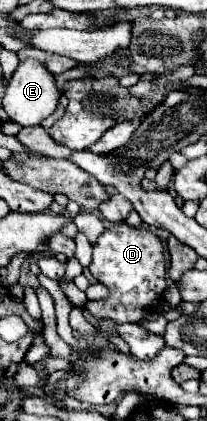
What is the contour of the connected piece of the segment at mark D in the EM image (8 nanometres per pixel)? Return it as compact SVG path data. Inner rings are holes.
M114 223L108 227L94 245L94 259L90 273L98 283L108 287L108 297L100 301L88 301L86 309L96 319L112 319L116 323L140 323L150 317L152 309L164 301L166 291L166 261L162 241L146 227L130 227L126 223Z

